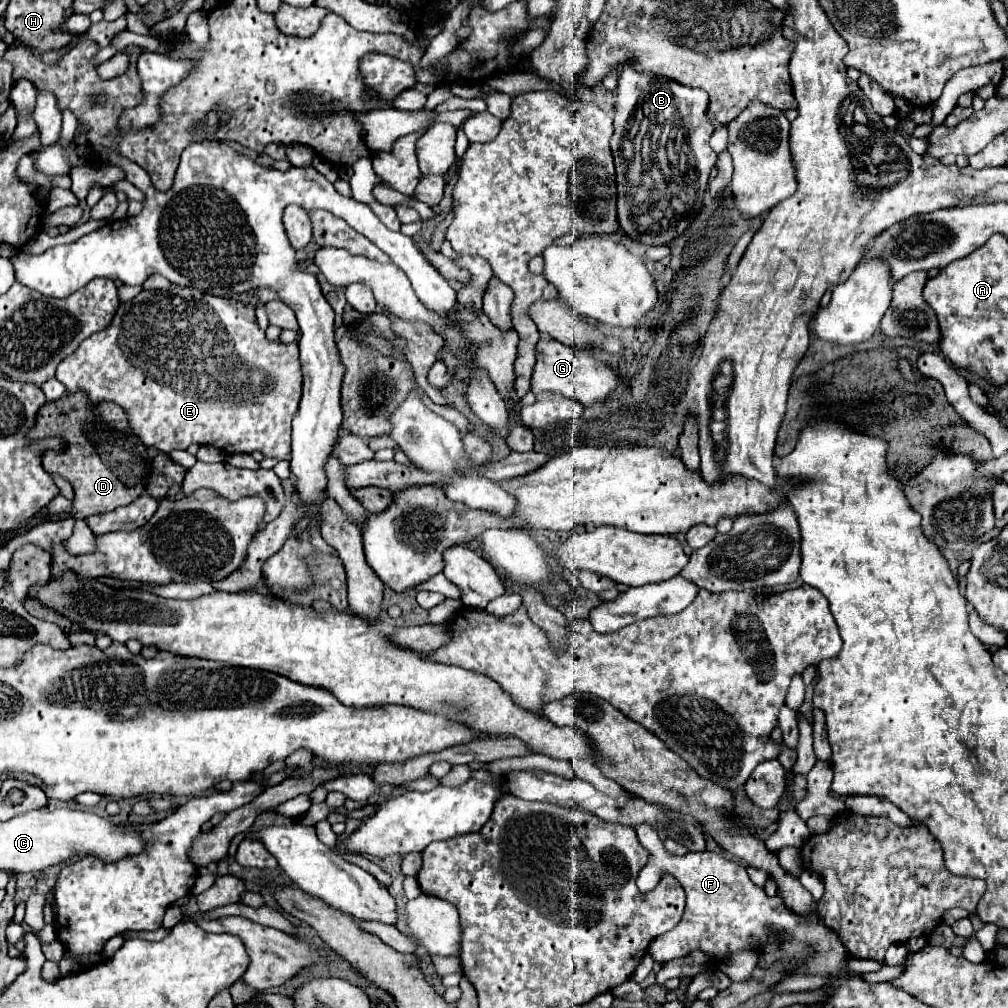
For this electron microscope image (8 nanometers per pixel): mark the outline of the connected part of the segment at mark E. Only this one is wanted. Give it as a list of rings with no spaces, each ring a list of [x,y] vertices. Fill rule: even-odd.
[[[170,286],[168,290],[142,290],[134,300],[122,302],[112,324],[98,332],[96,336],[86,338],[74,354],[60,362],[56,370],[56,378],[66,386],[66,394],[84,394],[88,398],[90,408],[96,408],[102,402],[114,402],[130,420],[130,430],[138,436],[146,446],[156,446],[162,452],[170,450],[186,450],[190,444],[208,444],[224,454],[238,454],[238,452],[262,452],[266,458],[286,458],[290,454],[290,422],[298,410],[298,402],[302,396],[302,372],[298,362],[298,344],[282,344],[282,342],[268,342],[264,332],[260,332],[254,316],[254,304],[242,304],[234,300],[226,300],[212,294],[202,294],[196,288],[182,288]]]

